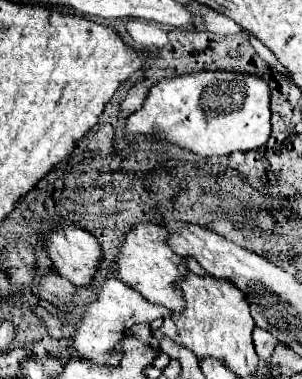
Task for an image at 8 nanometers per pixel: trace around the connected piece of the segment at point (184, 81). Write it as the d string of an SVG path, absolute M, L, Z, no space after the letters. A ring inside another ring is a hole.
M203 70L173 78L159 80L141 106L127 118L125 132L129 138L137 134L153 134L171 144L187 148L199 156L223 156L231 152L245 152L251 148L261 148L271 136L271 88L257 74L235 74L233 70Z

